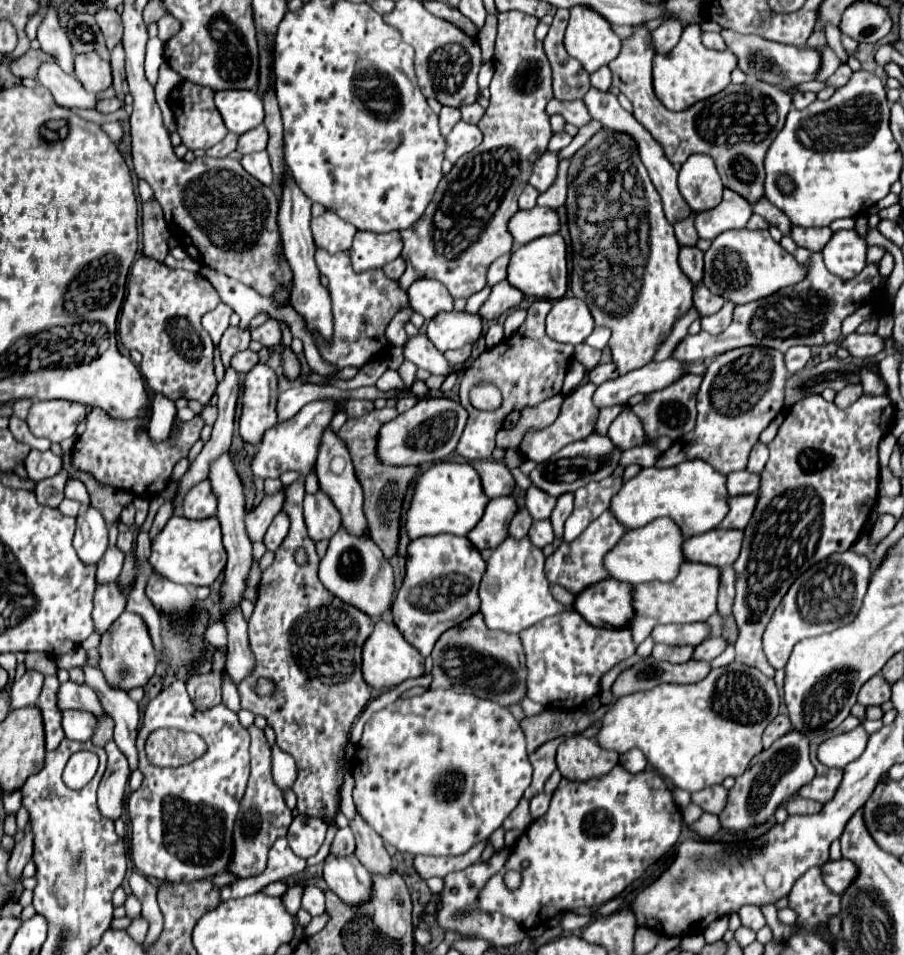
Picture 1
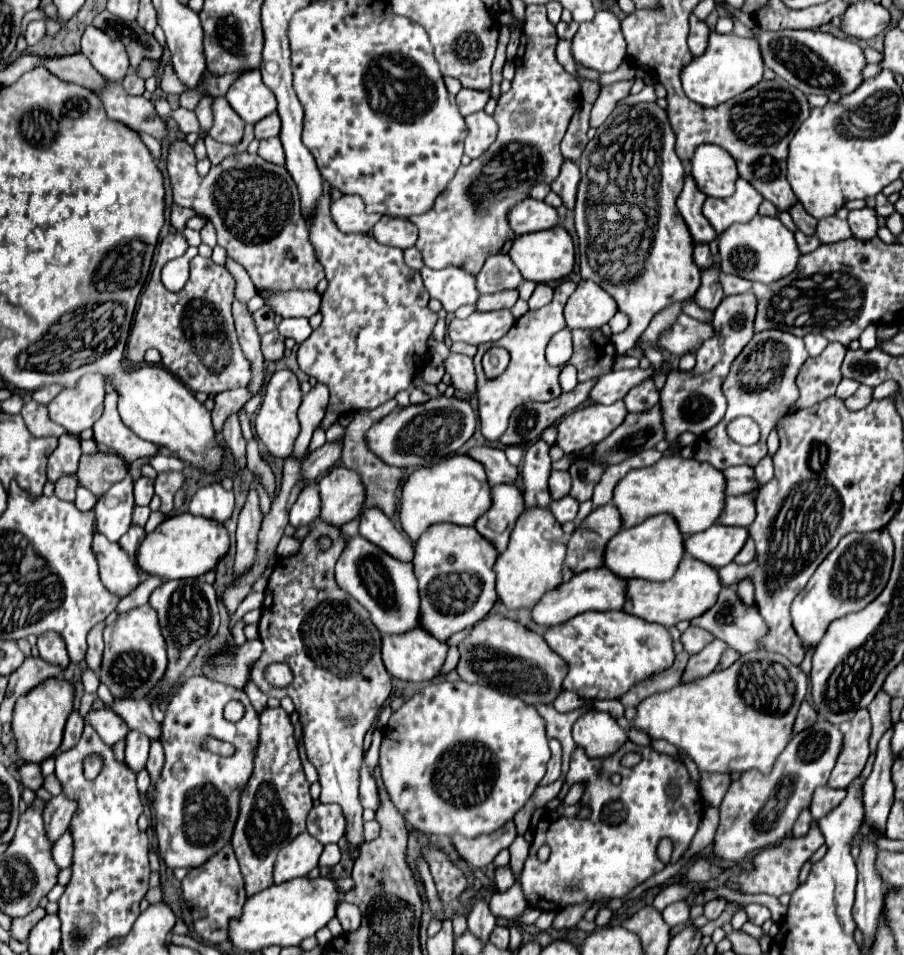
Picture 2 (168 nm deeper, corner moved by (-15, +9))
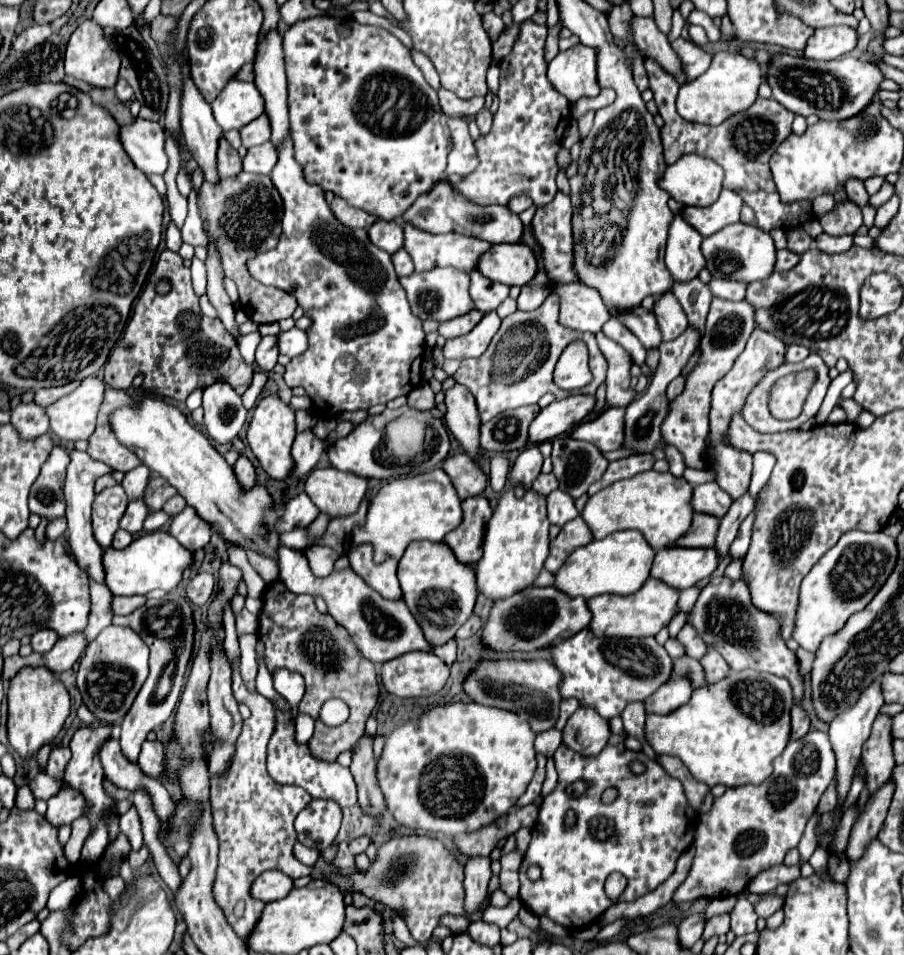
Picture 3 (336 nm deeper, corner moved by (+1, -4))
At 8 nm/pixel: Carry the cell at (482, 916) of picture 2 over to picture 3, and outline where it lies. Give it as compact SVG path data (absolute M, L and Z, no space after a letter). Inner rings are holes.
M488 857L468 859L468 863L464 867L464 891L466 891L464 909L466 909L468 917L474 915L480 909L480 905L486 901L490 877L492 877L492 873L490 873Z

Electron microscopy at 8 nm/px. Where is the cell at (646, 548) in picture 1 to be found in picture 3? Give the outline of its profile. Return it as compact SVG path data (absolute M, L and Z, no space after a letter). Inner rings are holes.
M620 531L612 533L606 539L592 541L590 545L584 545L576 549L566 563L556 573L556 587L570 597L596 597L604 593L614 595L630 595L642 589L644 581L650 577L652 561L656 551L644 541L644 535L638 531Z

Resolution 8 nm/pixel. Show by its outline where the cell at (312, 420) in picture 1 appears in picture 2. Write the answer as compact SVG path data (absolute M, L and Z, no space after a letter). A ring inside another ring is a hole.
M324 180L322 196L318 198L314 212L308 220L310 244L314 246L314 254L324 266L328 280L328 288L322 294L320 306L324 320L318 330L314 330L312 336L304 340L298 348L300 370L308 376L314 376L322 384L328 384L330 390L330 404L322 420L324 430L334 424L340 414L378 408L380 404L392 400L400 390L408 390L412 386L412 380L422 372L428 362L428 338L438 320L438 314L428 308L430 296L422 284L420 272L404 264L402 250L378 244L376 238L368 234L342 234L330 216L330 206L330 184Z

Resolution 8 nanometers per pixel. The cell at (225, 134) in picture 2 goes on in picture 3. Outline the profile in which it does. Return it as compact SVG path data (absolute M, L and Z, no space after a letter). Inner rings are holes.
M220 137L220 145L218 145L218 157L216 157L216 169L220 173L220 177L232 177L236 173L242 171L242 161L238 157L238 151L224 139Z

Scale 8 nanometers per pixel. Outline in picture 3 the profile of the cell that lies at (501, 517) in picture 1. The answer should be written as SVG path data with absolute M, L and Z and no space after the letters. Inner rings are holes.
M476 495L464 499L462 509L464 509L462 525L448 533L448 537L444 537L444 543L450 545L450 549L462 563L476 565L484 553L482 551L484 525L488 523L488 517L492 517L492 507L484 495Z

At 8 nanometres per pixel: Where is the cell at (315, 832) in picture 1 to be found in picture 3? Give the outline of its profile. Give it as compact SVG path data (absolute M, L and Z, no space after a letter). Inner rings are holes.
M312 799L294 823L298 841L322 853L326 847L334 843L340 829L340 819L342 811L334 801Z

